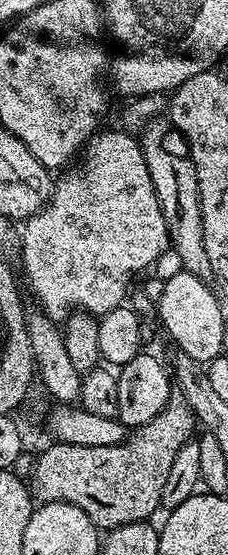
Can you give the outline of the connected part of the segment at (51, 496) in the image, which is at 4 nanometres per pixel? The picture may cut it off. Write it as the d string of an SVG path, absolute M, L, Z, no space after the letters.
M170 400L159 416L147 424L136 427L124 442L100 446L99 448L83 448L72 446L69 442L54 441L40 455L34 457L33 470L29 473L27 485L30 494L38 503L66 502L75 504L75 508L83 508L87 516L97 525L98 531L108 532L123 524L143 522L152 519L152 514L159 510L163 496L163 484L167 481L167 472L171 472L171 463L183 444L194 437L195 419L193 410L184 400Z

